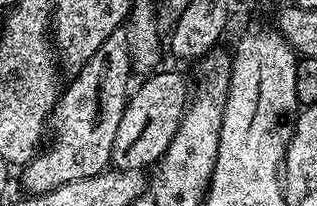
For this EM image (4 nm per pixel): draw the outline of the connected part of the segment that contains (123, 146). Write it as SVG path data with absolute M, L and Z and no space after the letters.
M154 72L138 90L130 94L119 128L112 143L112 166L119 171L143 171L154 166L164 155L188 108L191 85L179 73Z

